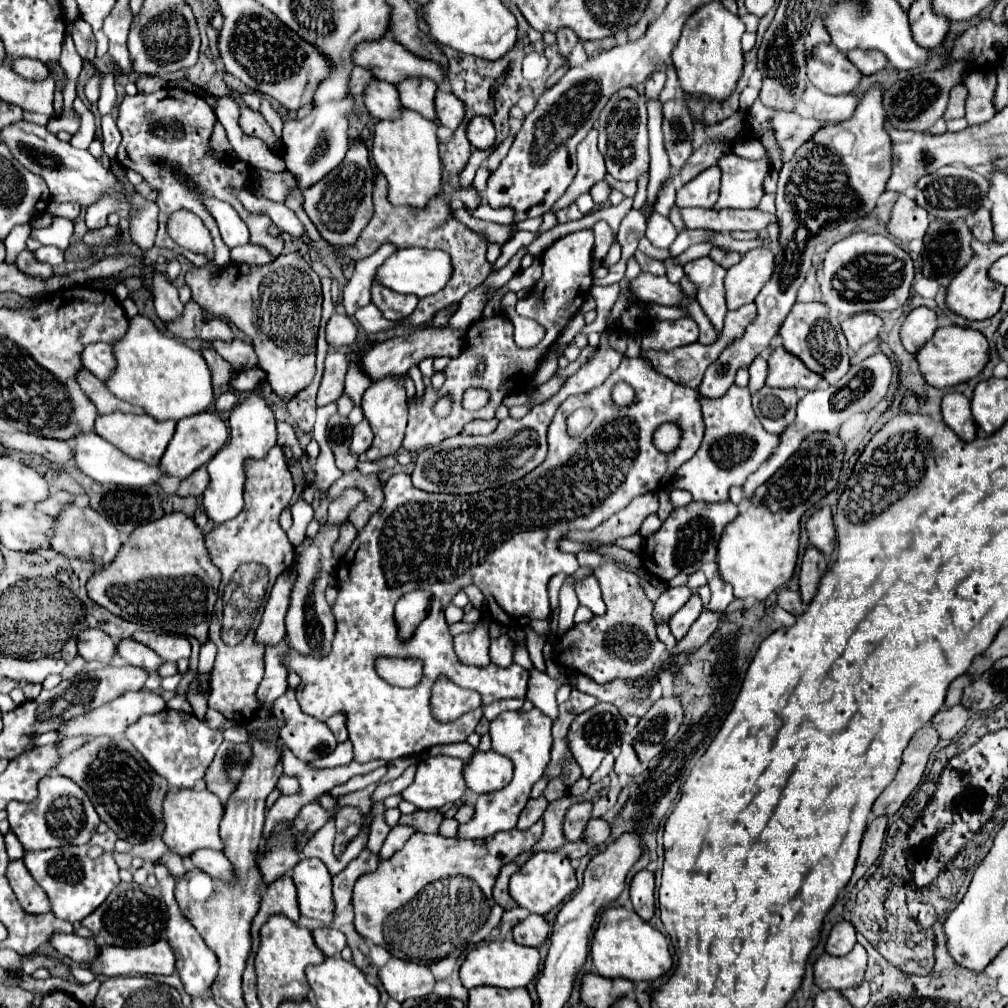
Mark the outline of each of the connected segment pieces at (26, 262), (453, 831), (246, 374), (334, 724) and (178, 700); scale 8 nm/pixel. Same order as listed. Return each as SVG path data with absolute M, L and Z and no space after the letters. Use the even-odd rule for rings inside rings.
M22 250L22 252L18 254L16 266L18 266L22 272L30 274L30 276L36 276L36 274L46 276L46 278L52 276L52 266L50 266L50 264L44 264L44 262L40 262L40 260L36 260L36 256L34 256L30 250Z
M446 818L440 826L440 834L446 836L446 838L458 838L458 822L454 818Z
M251 368L240 373L233 374L237 375L237 379L234 379L234 376L232 376L230 380L230 385L232 385L232 388L239 392L253 390L258 385L258 375L253 371L259 371L259 382L265 380L266 376L262 369Z
M332 716L332 720L328 720L326 724L328 724L328 728L332 730L332 734L336 736L338 742L348 740L348 730L346 730L346 724L344 724L344 716Z
M176 695L166 703L166 706L168 709L181 711L186 714L193 713L193 709L185 696Z

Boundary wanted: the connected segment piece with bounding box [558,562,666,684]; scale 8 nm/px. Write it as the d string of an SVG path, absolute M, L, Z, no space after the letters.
M610 562L594 568L594 576L602 588L602 598L608 610L602 616L594 616L590 622L580 622L572 626L572 630L568 630L566 636L560 640L558 660L564 666L590 676L598 684L614 678L640 678L646 672L648 674L642 680L656 678L660 668L654 666L662 664L666 646L656 636L652 622L654 604L646 598L640 586L640 578L636 574L622 572Z

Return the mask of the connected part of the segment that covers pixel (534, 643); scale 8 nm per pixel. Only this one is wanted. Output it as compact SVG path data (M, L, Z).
M524 628L524 632L526 632L526 640L528 640L526 648L530 652L530 660L532 660L534 668L540 670L540 672L546 672L546 662L542 658L542 646L546 644L546 640L540 638L540 636L536 636L530 628Z

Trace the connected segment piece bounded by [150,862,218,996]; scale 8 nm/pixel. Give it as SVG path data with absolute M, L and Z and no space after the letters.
M152 862L152 864L150 864L150 872L156 876L156 880L158 880L158 884L160 884L162 898L164 898L166 908L168 908L166 940L168 940L170 948L174 950L176 968L178 968L180 980L182 980L182 984L184 984L184 990L186 990L190 996L208 996L208 994L210 994L210 984L212 984L212 980L216 978L216 972L218 972L216 954L204 944L202 936L196 932L196 928L192 928L192 924L188 922L188 918L184 918L182 910L178 908L178 902L176 902L176 898L174 898L174 888L176 888L176 882L178 882L178 880L170 874L170 870L168 870L164 864Z

